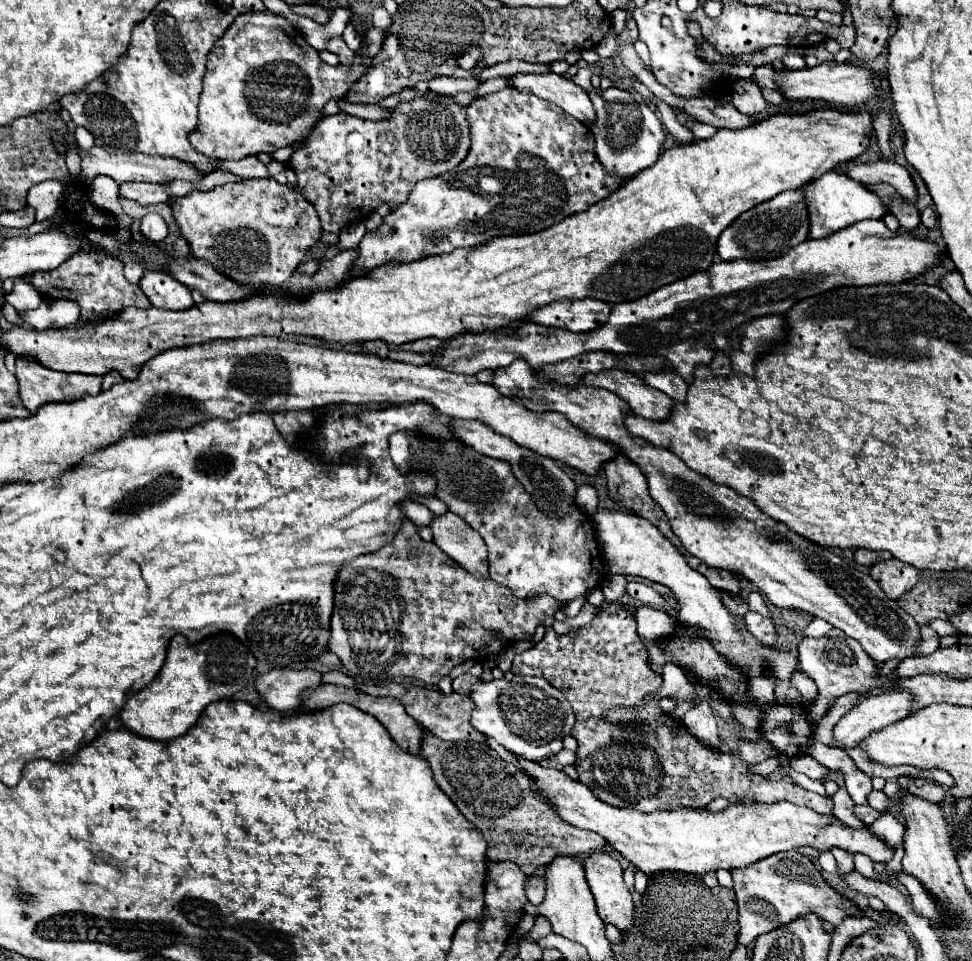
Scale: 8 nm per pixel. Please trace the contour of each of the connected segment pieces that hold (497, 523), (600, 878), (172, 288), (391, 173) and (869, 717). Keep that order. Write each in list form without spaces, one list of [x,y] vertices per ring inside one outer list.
[[[398,431],[390,435],[390,457],[400,473],[410,473],[416,469],[430,471],[430,475],[436,477],[434,495],[442,499],[452,513],[460,515],[472,529],[482,535],[488,545],[490,579],[512,589],[516,597],[528,599],[546,593],[558,603],[568,603],[572,599],[584,597],[590,589],[596,587],[596,575],[602,573],[598,559],[599,544],[595,530],[590,525],[590,517],[578,505],[570,505],[570,511],[562,517],[542,513],[542,509],[532,503],[532,497],[526,493],[526,489],[522,489],[522,483],[518,483],[518,479],[514,477],[508,461],[486,457],[458,439],[434,439],[422,433]]]
[[[594,851],[584,861],[584,873],[600,919],[620,931],[630,929],[634,925],[634,903],[624,885],[620,863],[608,851]]]
[[[146,271],[140,281],[140,287],[154,307],[182,311],[182,309],[190,309],[194,305],[190,289],[186,289],[184,285],[180,285],[178,279],[166,275],[166,273]]]
[[[418,97],[400,103],[386,121],[366,121],[346,113],[322,117],[292,153],[288,165],[298,177],[294,191],[304,195],[320,215],[320,241],[336,245],[346,225],[364,221],[384,201],[396,209],[420,179],[438,177],[456,167],[468,147],[470,127],[464,107],[446,97],[436,101]]]
[[[892,689],[888,693],[870,695],[836,723],[834,739],[838,747],[854,747],[862,737],[906,715],[910,715],[910,693]]]

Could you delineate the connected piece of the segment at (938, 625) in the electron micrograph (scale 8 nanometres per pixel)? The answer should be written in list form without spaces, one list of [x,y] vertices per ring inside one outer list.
[[[934,619],[934,621],[930,621],[930,623],[928,623],[928,627],[932,627],[940,637],[944,637],[944,635],[956,635],[954,627],[952,627],[950,623],[942,621],[942,619]]]

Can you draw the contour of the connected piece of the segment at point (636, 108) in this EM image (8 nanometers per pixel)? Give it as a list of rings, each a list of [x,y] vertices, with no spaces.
[[[610,87],[602,95],[590,93],[594,101],[594,109],[598,113],[596,123],[592,125],[592,133],[596,139],[596,157],[606,167],[608,173],[618,173],[624,177],[632,177],[638,171],[654,165],[660,155],[660,147],[664,143],[664,131],[660,119],[646,103],[638,103],[628,91]]]

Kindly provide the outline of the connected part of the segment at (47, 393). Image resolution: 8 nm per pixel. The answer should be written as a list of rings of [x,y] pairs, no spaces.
[[[18,357],[16,359],[16,379],[20,383],[20,399],[22,399],[24,407],[30,413],[36,413],[38,407],[44,405],[44,403],[52,403],[52,401],[74,401],[76,397],[82,397],[84,393],[96,395],[100,391],[100,385],[102,385],[102,377],[98,377],[98,375],[50,371],[50,369],[38,365],[36,361],[28,359],[28,357]]]

